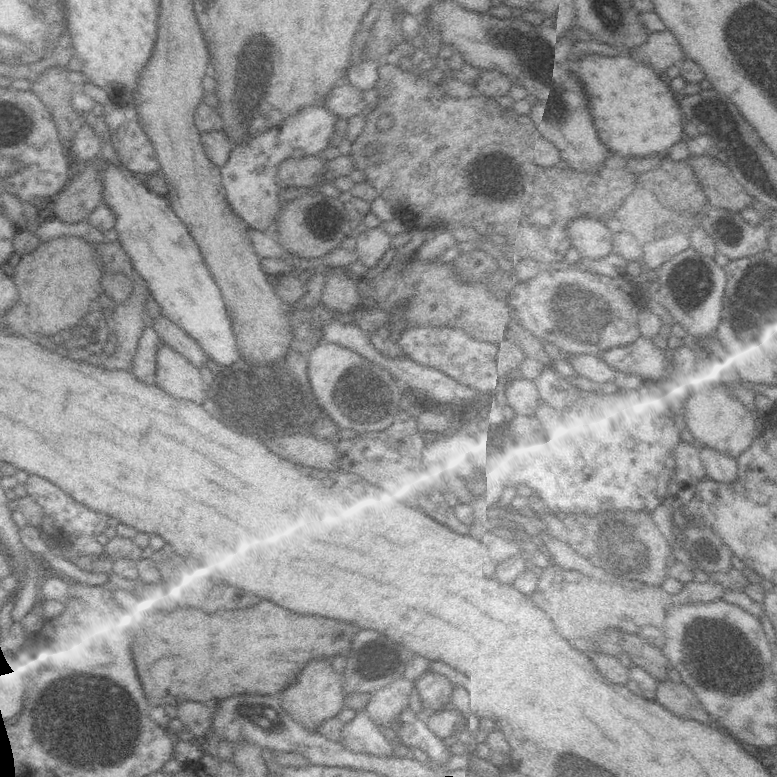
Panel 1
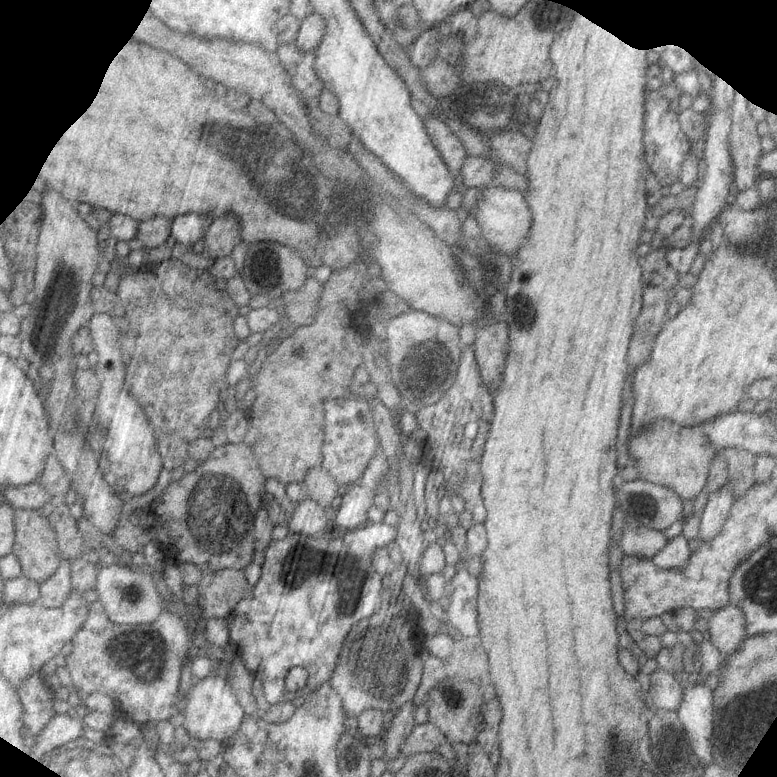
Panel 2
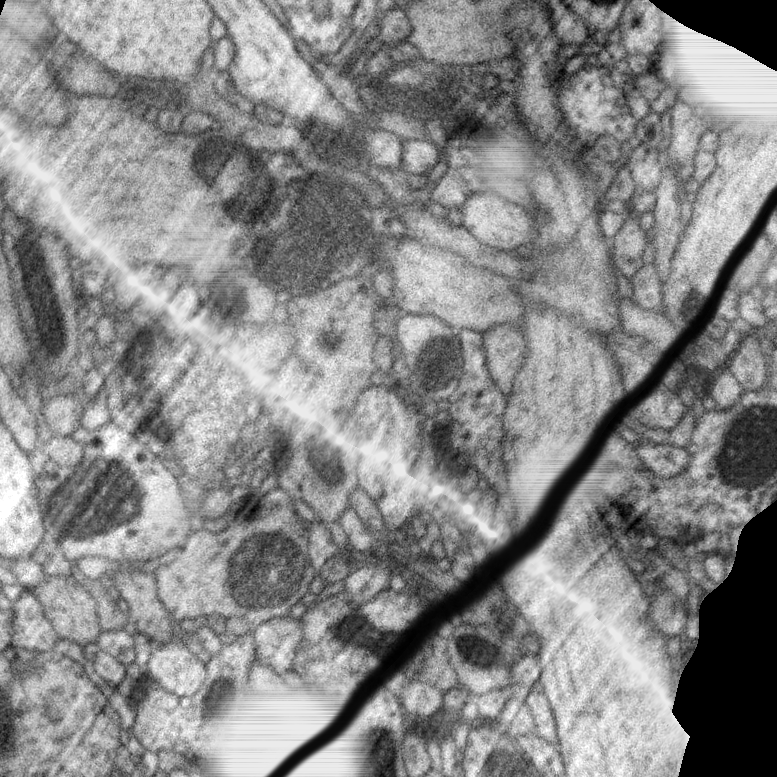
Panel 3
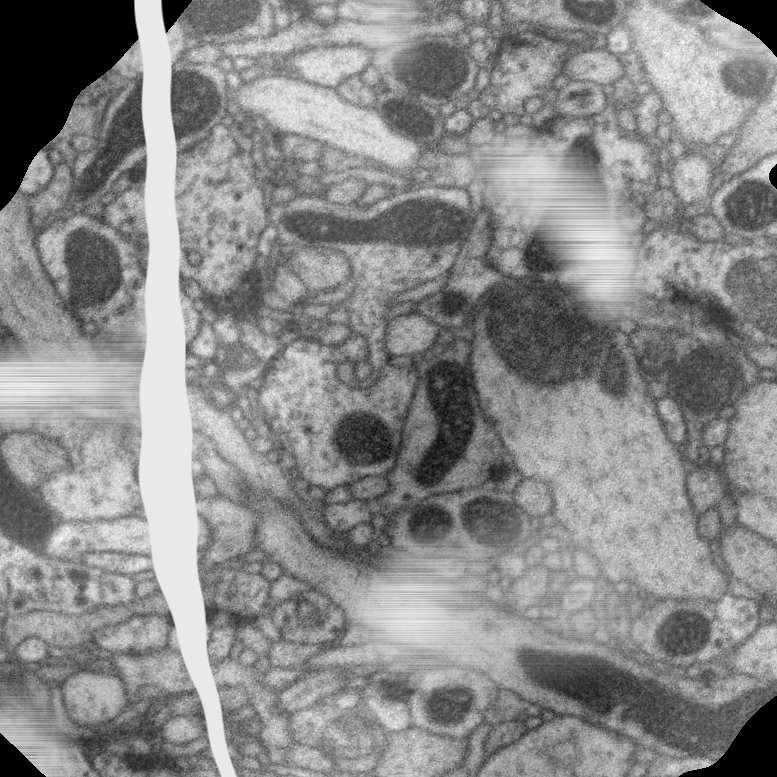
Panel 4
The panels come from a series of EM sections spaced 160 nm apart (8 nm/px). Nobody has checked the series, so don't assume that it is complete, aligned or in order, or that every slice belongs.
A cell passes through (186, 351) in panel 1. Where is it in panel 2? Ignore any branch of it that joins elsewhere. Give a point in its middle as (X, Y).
(449, 146)

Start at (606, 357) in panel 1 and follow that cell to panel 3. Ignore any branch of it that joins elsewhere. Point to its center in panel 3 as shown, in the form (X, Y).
(277, 641)

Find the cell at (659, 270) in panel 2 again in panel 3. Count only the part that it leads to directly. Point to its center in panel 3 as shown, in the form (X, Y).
(627, 244)

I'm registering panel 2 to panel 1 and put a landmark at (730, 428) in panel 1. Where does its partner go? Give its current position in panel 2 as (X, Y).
(230, 711)

